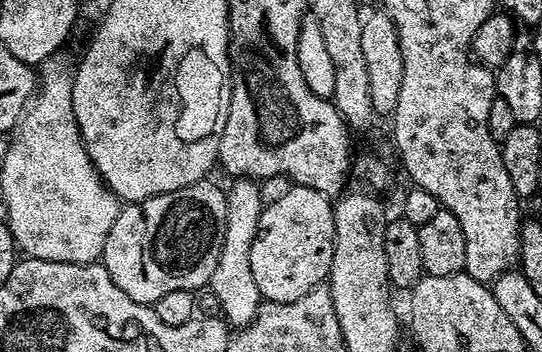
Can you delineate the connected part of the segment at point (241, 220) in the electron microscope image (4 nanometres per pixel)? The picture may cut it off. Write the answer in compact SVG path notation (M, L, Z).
M236 179L231 184L232 186L227 186L226 189L228 194L226 199L226 231L222 239L222 251L218 255L218 263L214 267L210 290L212 289L217 303L220 304L221 311L219 310L219 312L222 314L223 320L229 326L243 327L252 322L254 315L259 311L262 304L258 283L254 283L254 274L250 271L250 247L254 247L254 239L260 230L260 216L264 210L265 203L260 198L260 185L255 180Z

